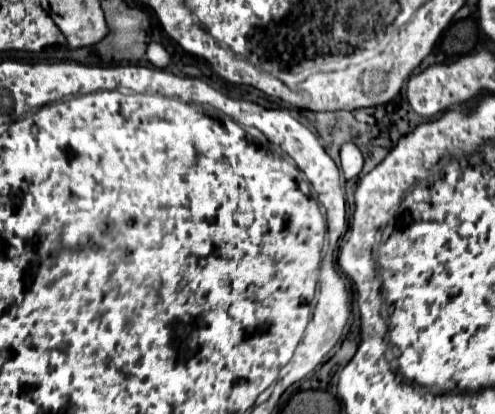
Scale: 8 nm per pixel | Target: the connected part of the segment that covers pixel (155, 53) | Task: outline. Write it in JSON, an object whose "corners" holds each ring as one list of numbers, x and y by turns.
{"corners":[[150,43,150,45,148,45,146,57,148,57,148,61,150,61,154,67,160,67,160,69,164,69,164,67,170,63,168,51,166,51,162,45,158,45,158,43]]}

